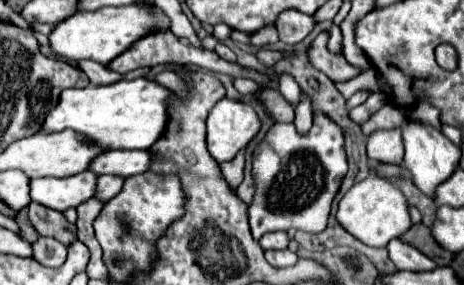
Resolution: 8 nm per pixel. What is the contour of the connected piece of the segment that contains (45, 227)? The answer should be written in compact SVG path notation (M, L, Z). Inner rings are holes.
M30 202L28 206L28 218L34 224L34 228L42 234L42 236L52 236L56 240L60 240L62 244L70 244L76 242L76 226L66 222L64 214L58 210L50 210L46 206L40 206L36 202Z

